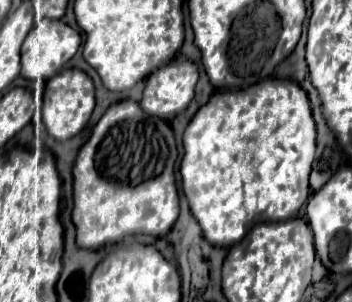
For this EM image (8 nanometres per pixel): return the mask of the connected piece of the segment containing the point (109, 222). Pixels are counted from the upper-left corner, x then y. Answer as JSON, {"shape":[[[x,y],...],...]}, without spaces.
{"shape":[[[132,99],[112,103],[92,127],[88,141],[80,147],[74,161],[72,221],[78,231],[78,245],[84,249],[100,249],[106,243],[116,243],[126,235],[136,235],[138,231],[156,237],[164,235],[174,225],[180,211],[174,185],[176,159],[178,151],[168,121],[156,121],[156,117],[148,117],[148,113],[144,113],[144,109]]]}

